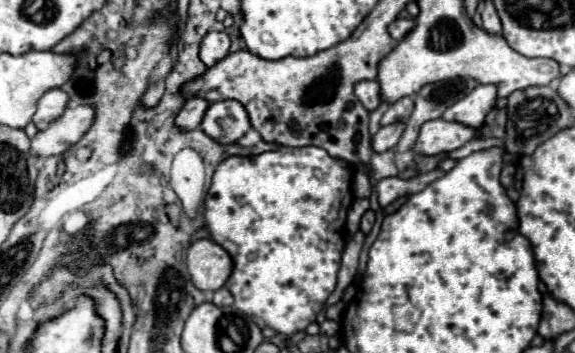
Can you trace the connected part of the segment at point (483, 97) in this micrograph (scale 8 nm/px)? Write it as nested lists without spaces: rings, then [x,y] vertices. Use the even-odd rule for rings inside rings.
[[[477,85],[469,95],[453,103],[445,113],[443,119],[459,121],[463,125],[479,129],[489,115],[489,111],[497,103],[497,87],[495,85]]]

